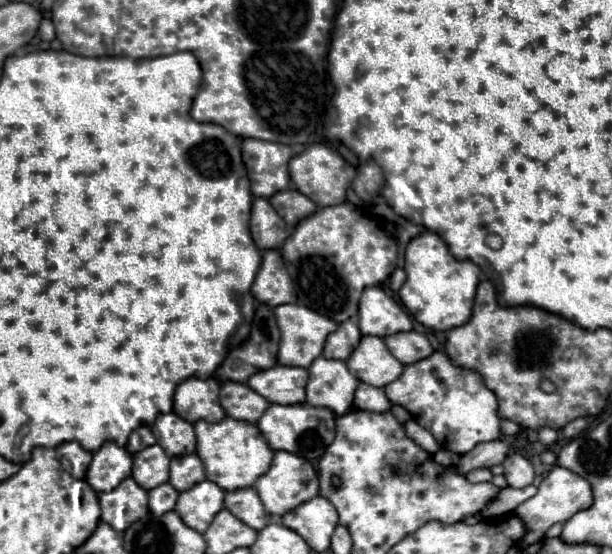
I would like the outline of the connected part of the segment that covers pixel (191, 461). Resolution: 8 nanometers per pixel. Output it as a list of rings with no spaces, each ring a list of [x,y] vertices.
[[[187,454],[187,456],[177,456],[171,460],[171,476],[169,484],[177,488],[177,492],[189,490],[195,484],[205,480],[205,468],[197,454]]]

